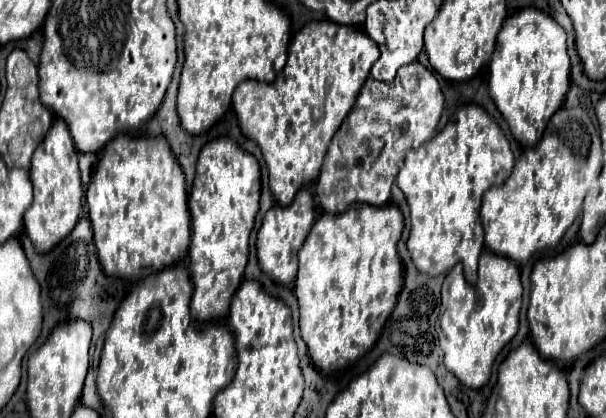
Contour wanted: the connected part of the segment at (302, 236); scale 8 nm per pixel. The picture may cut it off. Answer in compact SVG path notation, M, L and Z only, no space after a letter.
M300 188L300 192L296 194L294 202L288 208L280 208L274 206L266 212L262 228L258 230L256 236L256 252L258 252L258 260L262 270L272 276L276 282L280 284L290 284L296 278L296 270L298 270L298 250L302 248L312 222L314 222L314 198L306 188Z

